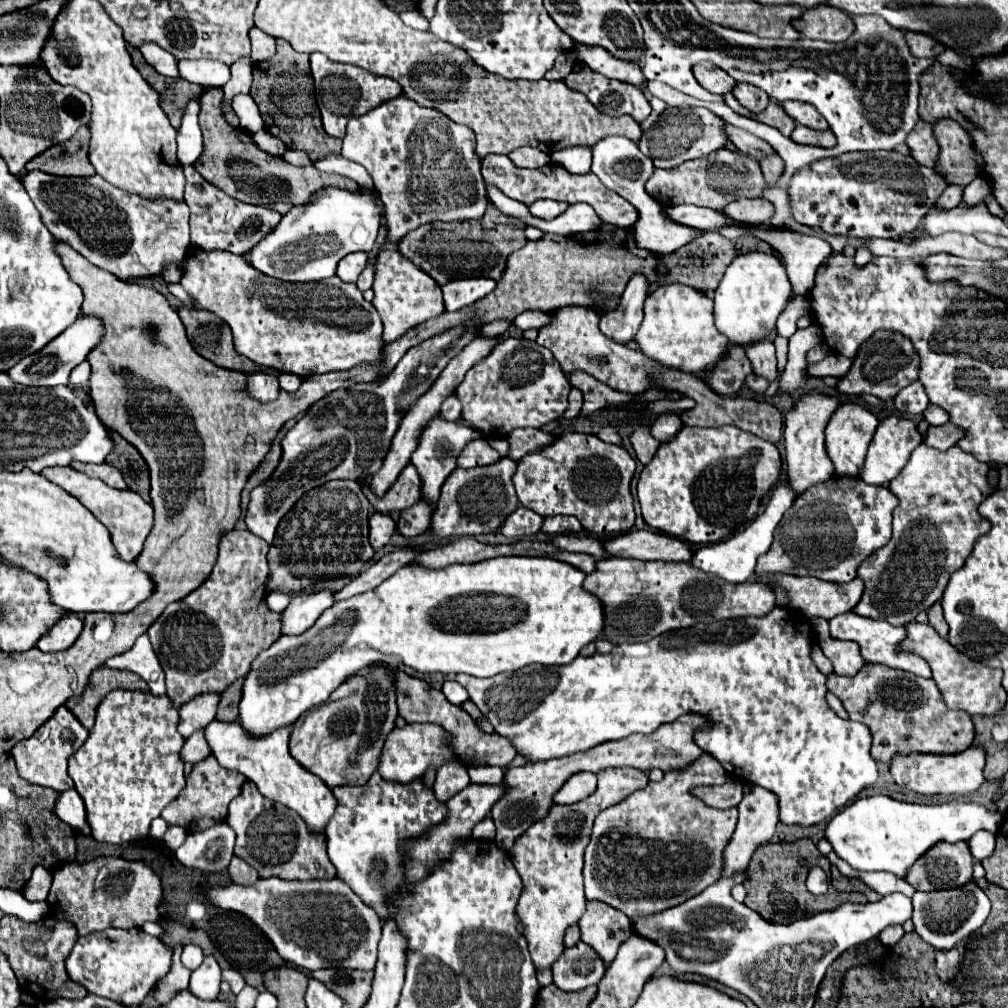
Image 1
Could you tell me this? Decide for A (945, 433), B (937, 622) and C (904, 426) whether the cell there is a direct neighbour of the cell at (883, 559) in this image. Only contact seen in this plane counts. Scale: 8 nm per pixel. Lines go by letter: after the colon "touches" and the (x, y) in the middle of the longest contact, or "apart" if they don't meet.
A: touches (936, 448)
B: touches (932, 604)
C: touches (906, 462)

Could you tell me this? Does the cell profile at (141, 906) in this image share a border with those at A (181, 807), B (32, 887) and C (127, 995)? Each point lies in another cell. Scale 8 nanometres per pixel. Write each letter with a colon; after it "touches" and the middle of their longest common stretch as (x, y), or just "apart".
A: apart
B: touches (50, 885)
C: touches (110, 927)

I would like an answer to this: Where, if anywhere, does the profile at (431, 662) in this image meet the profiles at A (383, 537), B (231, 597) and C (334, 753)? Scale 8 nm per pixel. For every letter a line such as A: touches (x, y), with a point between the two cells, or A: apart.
A: apart
B: touches (250, 666)
C: touches (371, 667)

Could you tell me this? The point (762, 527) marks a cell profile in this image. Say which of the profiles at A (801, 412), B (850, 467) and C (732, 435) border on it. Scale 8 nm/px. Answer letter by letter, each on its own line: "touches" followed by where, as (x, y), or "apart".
A: touches (792, 486)
B: apart
C: touches (733, 533)

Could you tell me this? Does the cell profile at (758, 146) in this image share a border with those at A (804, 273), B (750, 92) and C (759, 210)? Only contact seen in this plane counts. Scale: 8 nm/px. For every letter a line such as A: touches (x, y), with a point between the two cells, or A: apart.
A: apart
B: apart
C: apart

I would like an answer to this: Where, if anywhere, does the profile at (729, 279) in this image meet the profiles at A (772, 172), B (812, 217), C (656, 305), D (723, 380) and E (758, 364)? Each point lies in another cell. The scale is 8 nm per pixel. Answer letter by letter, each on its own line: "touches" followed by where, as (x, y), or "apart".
A: apart
B: apart
C: touches (715, 323)
D: touches (736, 344)
E: touches (757, 341)

